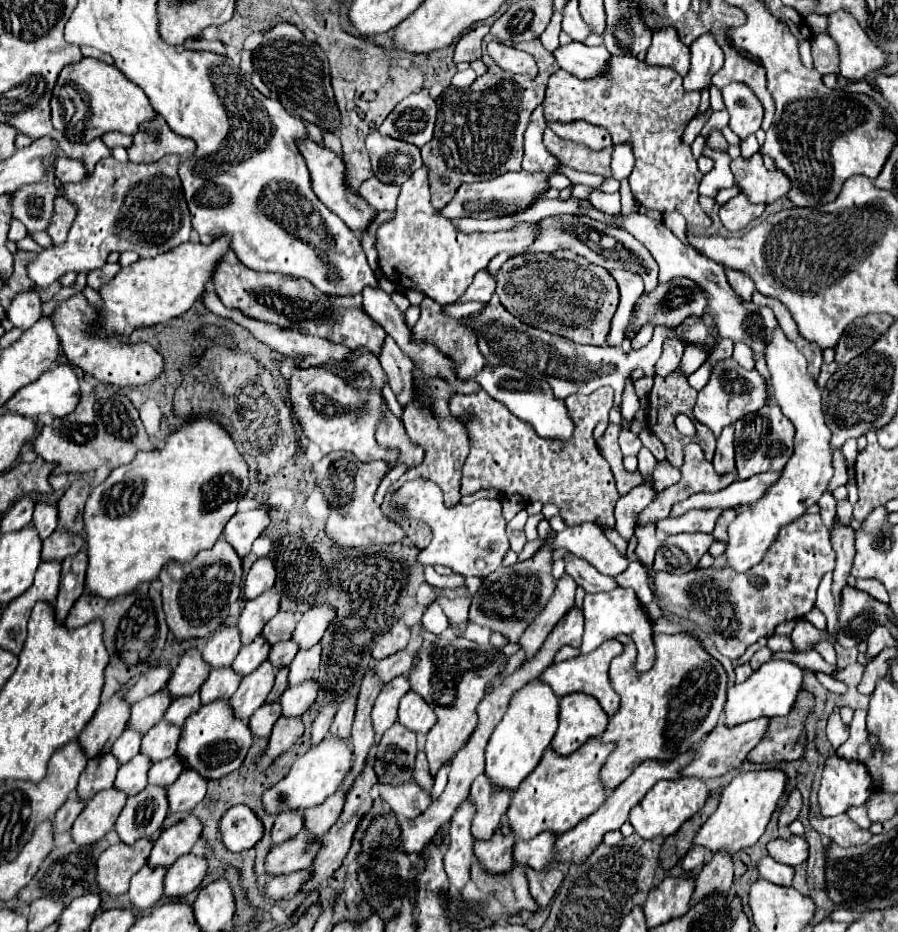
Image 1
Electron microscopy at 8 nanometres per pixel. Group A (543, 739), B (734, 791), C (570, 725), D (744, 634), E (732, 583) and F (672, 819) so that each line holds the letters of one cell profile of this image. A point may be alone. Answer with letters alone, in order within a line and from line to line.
A
B
C
D E
F

